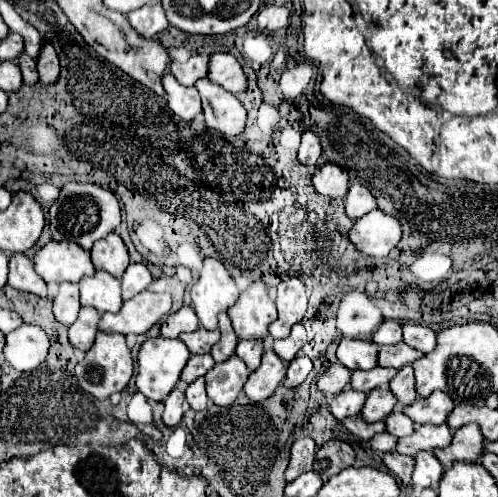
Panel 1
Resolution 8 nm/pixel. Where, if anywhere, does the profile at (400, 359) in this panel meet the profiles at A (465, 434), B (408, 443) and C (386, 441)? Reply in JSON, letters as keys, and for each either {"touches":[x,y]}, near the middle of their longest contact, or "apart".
{"A":"apart","B":"apart","C":"apart"}

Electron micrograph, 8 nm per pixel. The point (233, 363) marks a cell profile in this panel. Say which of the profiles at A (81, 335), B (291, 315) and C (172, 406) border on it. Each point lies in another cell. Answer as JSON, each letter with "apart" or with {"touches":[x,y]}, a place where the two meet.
{"A":"apart","B":"apart","C":"apart"}

